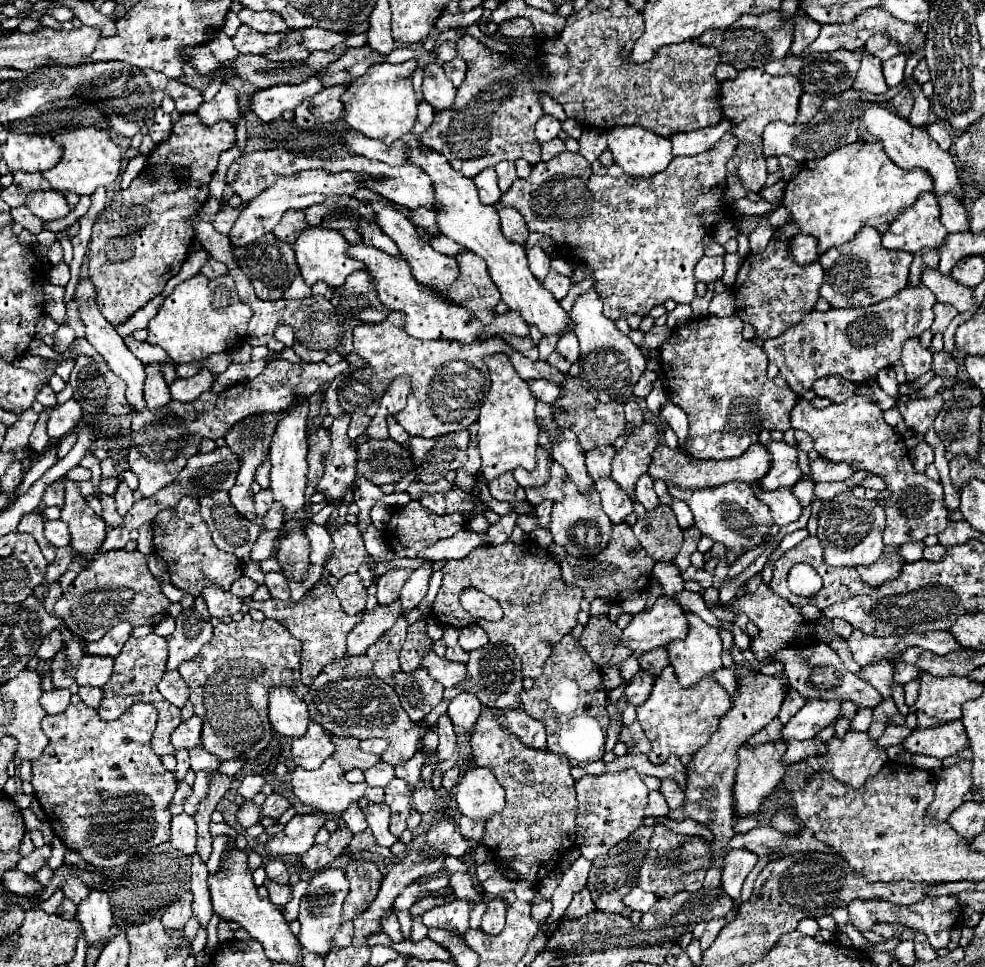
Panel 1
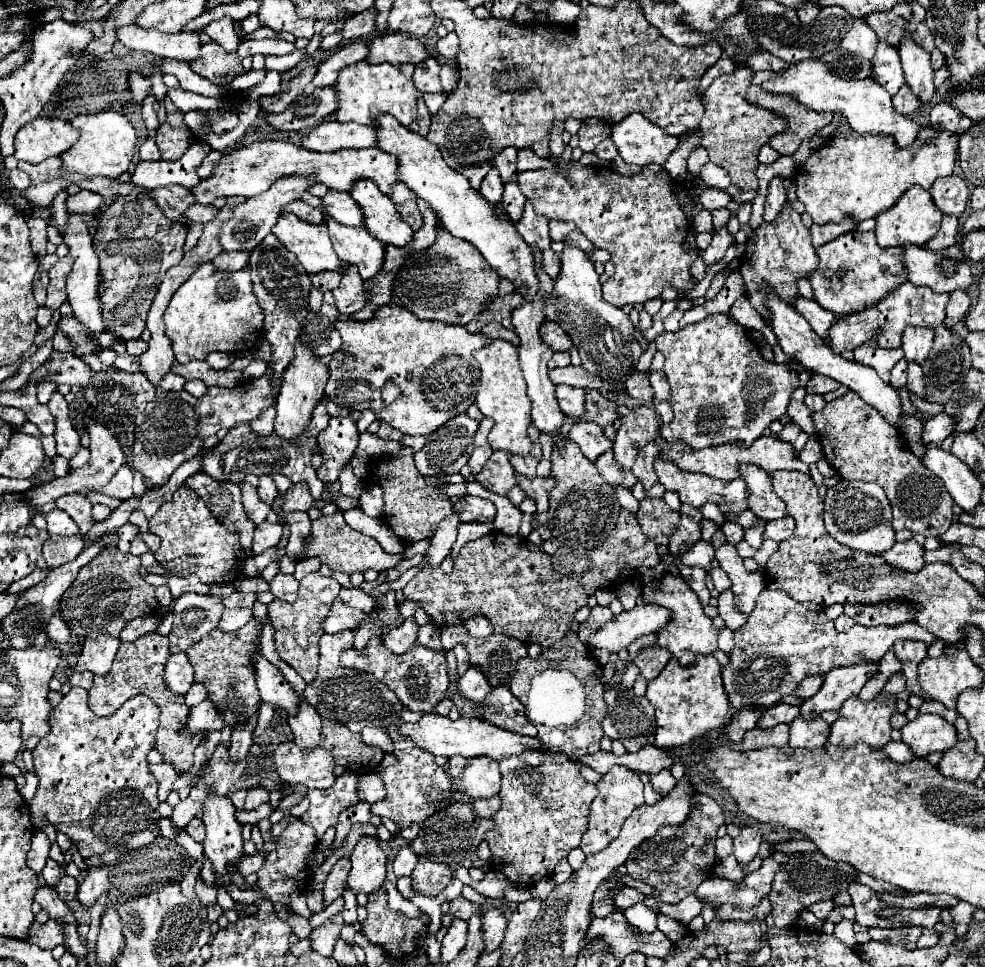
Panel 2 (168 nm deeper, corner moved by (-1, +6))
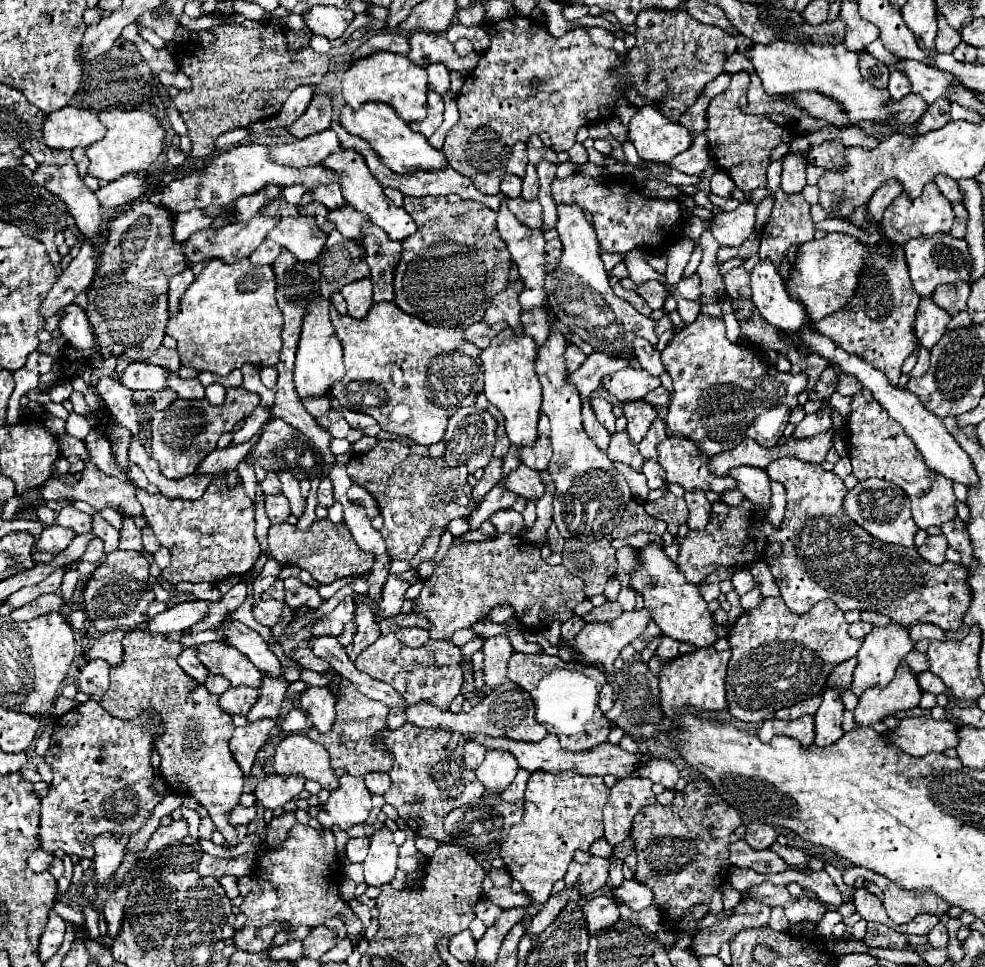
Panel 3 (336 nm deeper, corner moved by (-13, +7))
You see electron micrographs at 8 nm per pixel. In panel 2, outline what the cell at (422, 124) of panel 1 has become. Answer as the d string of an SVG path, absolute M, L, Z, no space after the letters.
M419 97L419 99L417 99L417 117L415 117L415 123L409 125L409 129L411 129L413 133L419 133L419 135L425 137L425 135L429 133L429 125L431 125L431 115L429 115L429 111L427 111L425 101Z

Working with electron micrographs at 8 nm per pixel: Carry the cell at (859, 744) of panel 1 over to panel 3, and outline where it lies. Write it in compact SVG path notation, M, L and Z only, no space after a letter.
M899 666L895 678L885 688L869 688L861 694L855 712L857 728L871 728L883 718L899 710L909 710L919 704L921 690L917 676L907 666Z

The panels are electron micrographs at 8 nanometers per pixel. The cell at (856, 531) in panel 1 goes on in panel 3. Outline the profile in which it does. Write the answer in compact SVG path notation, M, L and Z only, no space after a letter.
M879 478L859 482L853 490L849 490L845 494L843 510L855 524L859 524L863 530L869 530L869 534L873 538L877 538L885 544L897 544L897 546L905 546L905 548L913 546L913 538L919 528L911 518L909 498L901 488L893 486L891 482L879 480Z

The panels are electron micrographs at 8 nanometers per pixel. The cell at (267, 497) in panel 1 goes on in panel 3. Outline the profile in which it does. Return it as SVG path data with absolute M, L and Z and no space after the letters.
M269 472L265 476L265 480L261 482L261 490L265 494L281 494L281 482L279 482L279 476L275 472Z

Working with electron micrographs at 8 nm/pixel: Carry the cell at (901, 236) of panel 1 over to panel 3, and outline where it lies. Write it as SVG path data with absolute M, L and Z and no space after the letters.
M929 182L921 196L917 198L905 198L905 194L897 196L893 200L893 204L885 210L885 216L881 220L881 228L883 228L883 234L887 236L887 240L891 244L899 244L903 246L905 242L909 242L911 238L919 238L919 236L935 236L939 232L949 232L951 230L951 224L953 224L953 208L951 208L951 202L937 190L937 184L935 182Z

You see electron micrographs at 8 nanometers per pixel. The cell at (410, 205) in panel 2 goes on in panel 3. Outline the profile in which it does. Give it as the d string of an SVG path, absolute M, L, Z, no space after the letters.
M405 196L403 208L413 216L417 232L403 240L403 258L395 268L395 304L427 324L443 328L467 328L483 320L483 314L495 294L507 288L507 276L511 270L511 256L497 234L495 212L473 200L459 200L449 204L443 196Z

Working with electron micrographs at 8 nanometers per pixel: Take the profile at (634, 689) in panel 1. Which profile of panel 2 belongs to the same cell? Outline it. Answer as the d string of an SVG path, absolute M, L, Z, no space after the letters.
M653 645L653 647L645 647L645 651L641 651L637 657L635 657L635 665L641 669L641 675L649 681L653 679L657 673L663 671L663 667L667 665L667 661L671 659L671 653L659 645Z

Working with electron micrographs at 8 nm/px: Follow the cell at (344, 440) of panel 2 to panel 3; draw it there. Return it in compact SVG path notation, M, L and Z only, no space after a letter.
M331 408L325 416L317 418L317 422L321 422L321 426L325 426L325 430L329 430L335 438L347 438L349 424L347 424L347 420L341 416L341 412L337 412L337 410Z

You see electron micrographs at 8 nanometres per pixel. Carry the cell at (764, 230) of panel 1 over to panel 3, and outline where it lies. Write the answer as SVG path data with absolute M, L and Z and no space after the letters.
M787 154L783 158L783 176L781 176L781 190L787 194L801 192L805 186L805 158Z

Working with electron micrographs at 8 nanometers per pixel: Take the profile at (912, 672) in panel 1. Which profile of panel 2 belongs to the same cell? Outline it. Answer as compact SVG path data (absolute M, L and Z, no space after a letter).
M905 639L905 641L897 641L893 645L893 651L897 655L899 661L907 663L907 661L923 661L927 657L927 649L925 643L917 643L917 641L911 641L911 639Z

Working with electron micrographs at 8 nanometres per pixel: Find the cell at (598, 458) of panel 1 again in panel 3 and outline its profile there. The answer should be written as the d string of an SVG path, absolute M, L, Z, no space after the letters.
M589 402L583 404L583 408L581 408L581 416L583 416L583 428L585 428L587 436L597 444L599 450L605 452L607 446L609 446L611 434L609 434L609 430L595 418L595 414L593 414L593 410L591 410L591 406L589 406Z

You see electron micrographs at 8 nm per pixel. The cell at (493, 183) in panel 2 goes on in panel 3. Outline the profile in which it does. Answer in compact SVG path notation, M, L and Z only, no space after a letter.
M505 174L501 180L501 194L507 198L519 198L519 192L521 192L521 178Z

